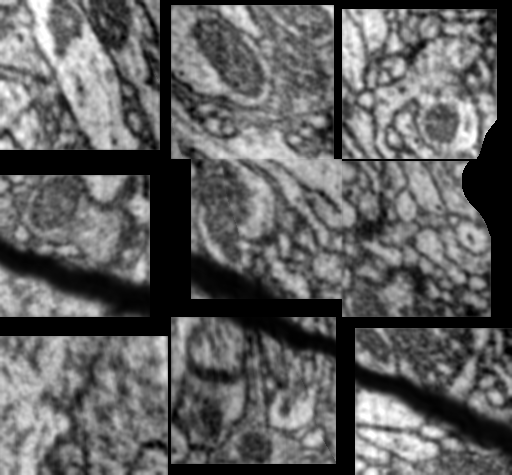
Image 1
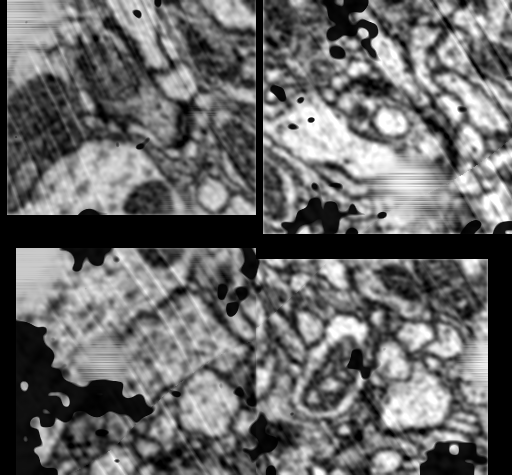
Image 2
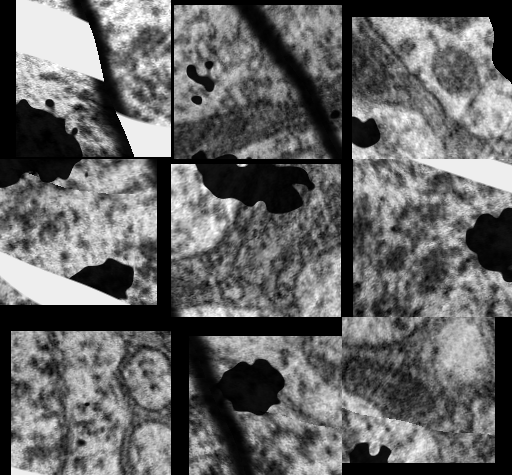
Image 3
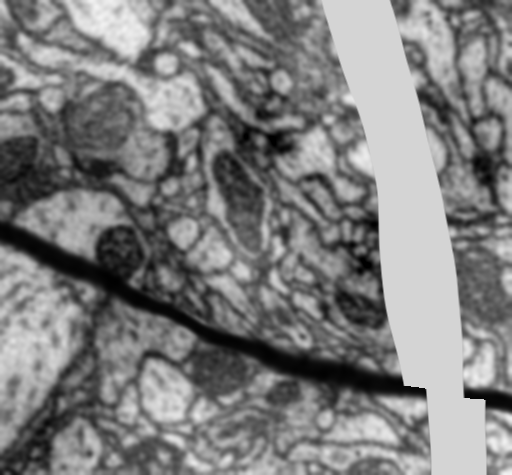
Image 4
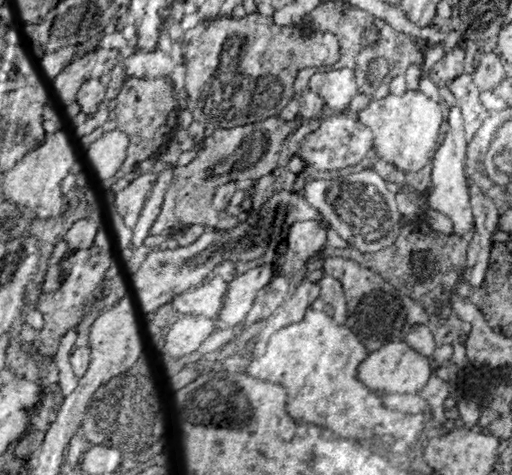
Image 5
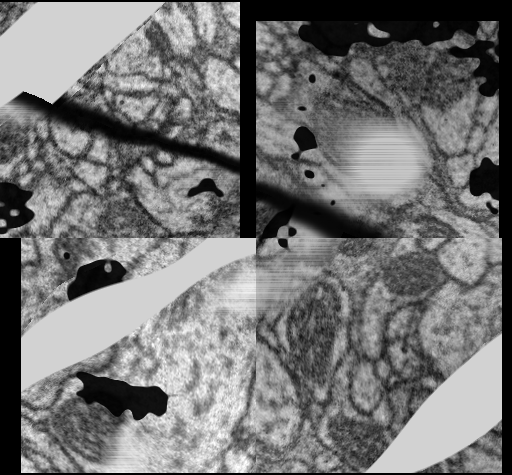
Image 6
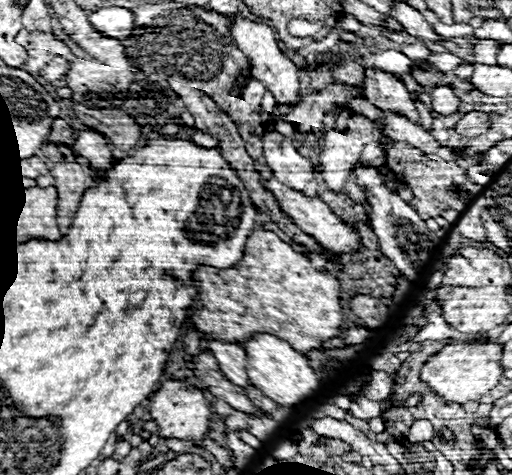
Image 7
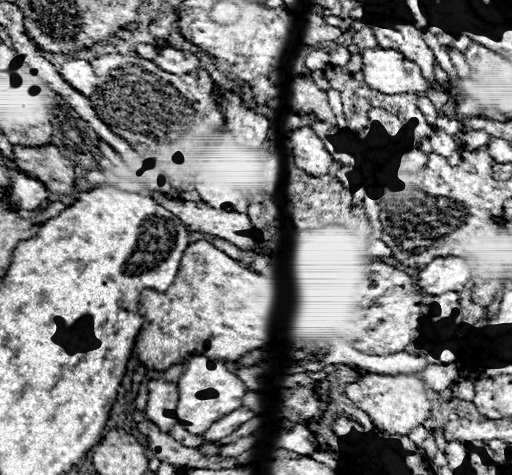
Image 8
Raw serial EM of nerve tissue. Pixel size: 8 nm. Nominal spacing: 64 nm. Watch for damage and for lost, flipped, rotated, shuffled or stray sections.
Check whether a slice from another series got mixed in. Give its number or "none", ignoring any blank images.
3

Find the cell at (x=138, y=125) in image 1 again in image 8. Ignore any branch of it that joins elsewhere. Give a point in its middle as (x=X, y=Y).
(x=174, y=60)

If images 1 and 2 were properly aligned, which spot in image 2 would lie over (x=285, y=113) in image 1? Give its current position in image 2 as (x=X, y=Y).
(x=318, y=68)

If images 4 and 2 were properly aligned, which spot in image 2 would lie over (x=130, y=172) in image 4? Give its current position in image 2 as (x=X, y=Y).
(x=147, y=130)

